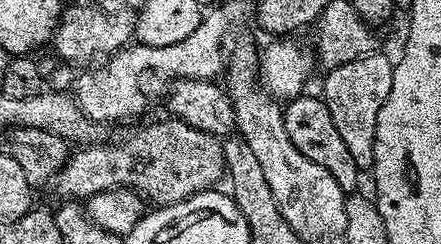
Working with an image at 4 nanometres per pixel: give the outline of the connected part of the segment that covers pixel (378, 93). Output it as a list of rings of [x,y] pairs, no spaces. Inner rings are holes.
[[[373,53],[358,61],[331,68],[324,79],[324,104],[330,109],[330,117],[334,117],[334,125],[338,125],[338,133],[342,136],[346,149],[350,149],[350,157],[354,157],[354,165],[361,169],[371,168],[374,161],[378,109],[382,109],[394,81],[393,60],[380,54]]]

